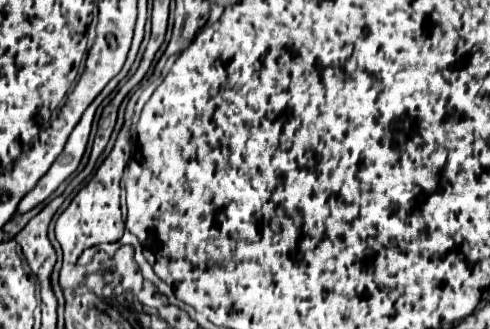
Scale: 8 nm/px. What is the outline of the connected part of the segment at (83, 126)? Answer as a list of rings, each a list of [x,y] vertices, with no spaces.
[[[94,100],[86,112],[82,114],[82,120],[76,124],[76,130],[72,130],[70,138],[68,138],[68,146],[64,148],[64,152],[60,154],[60,158],[52,164],[52,168],[48,170],[48,174],[44,174],[44,178],[40,178],[40,182],[36,184],[36,188],[32,188],[18,204],[16,214],[26,214],[28,210],[32,210],[34,206],[38,206],[40,202],[44,202],[80,164],[86,142],[88,142],[88,134],[92,128],[92,120],[96,114],[96,108],[100,106],[102,100]]]

